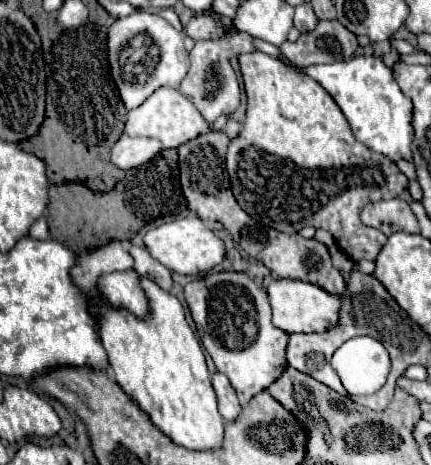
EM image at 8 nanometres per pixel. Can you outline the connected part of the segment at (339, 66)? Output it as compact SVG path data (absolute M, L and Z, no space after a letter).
M255 39L257 49L285 61L289 67L297 69L303 75L309 75L315 79L339 105L345 119L349 121L353 135L371 151L385 155L391 161L411 161L411 141L413 141L413 105L411 99L403 95L399 85L395 83L391 69L385 67L385 63L379 57L361 57L355 55L349 61L337 61L329 65L309 65L309 67L297 67L295 63L287 61L281 51L275 45L269 45L261 39Z

